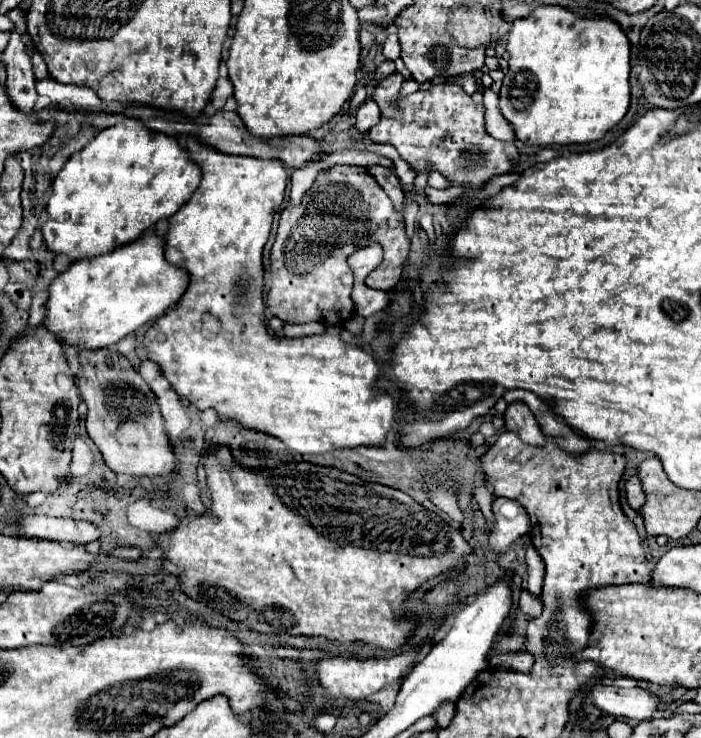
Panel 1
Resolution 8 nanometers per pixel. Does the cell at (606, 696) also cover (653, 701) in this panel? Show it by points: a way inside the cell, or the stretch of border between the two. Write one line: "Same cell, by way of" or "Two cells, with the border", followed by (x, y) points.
Same cell, by way of (629, 703)

